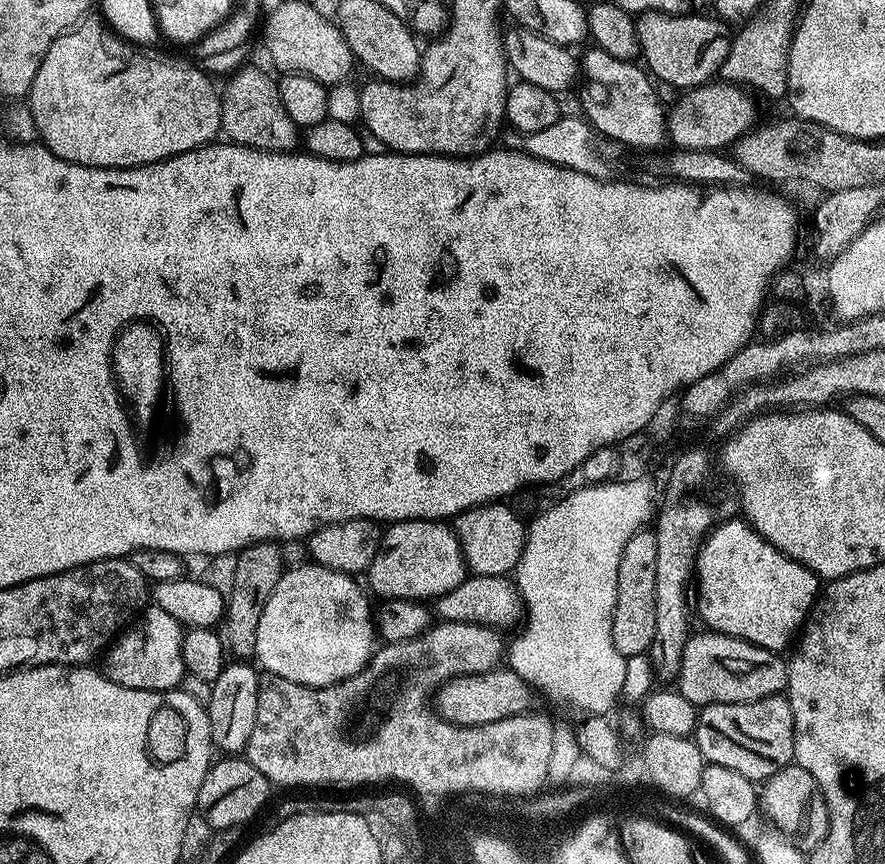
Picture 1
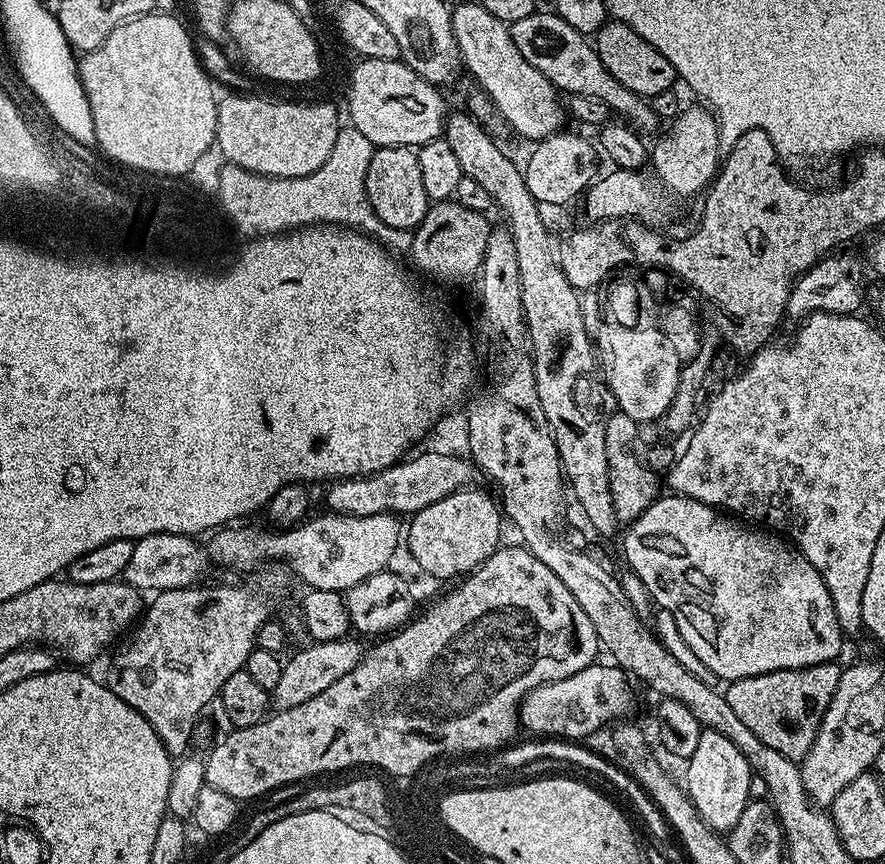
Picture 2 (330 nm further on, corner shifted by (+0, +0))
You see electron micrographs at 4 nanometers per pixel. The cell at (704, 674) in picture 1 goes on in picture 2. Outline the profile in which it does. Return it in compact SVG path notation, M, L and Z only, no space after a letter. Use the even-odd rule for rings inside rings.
M833 662L809 668L787 668L734 680L727 685L724 697L738 719L761 742L778 750L778 754L786 754L786 758L800 762L818 734L818 726L830 706L830 698L834 698L834 690L838 690L842 671L838 665Z

